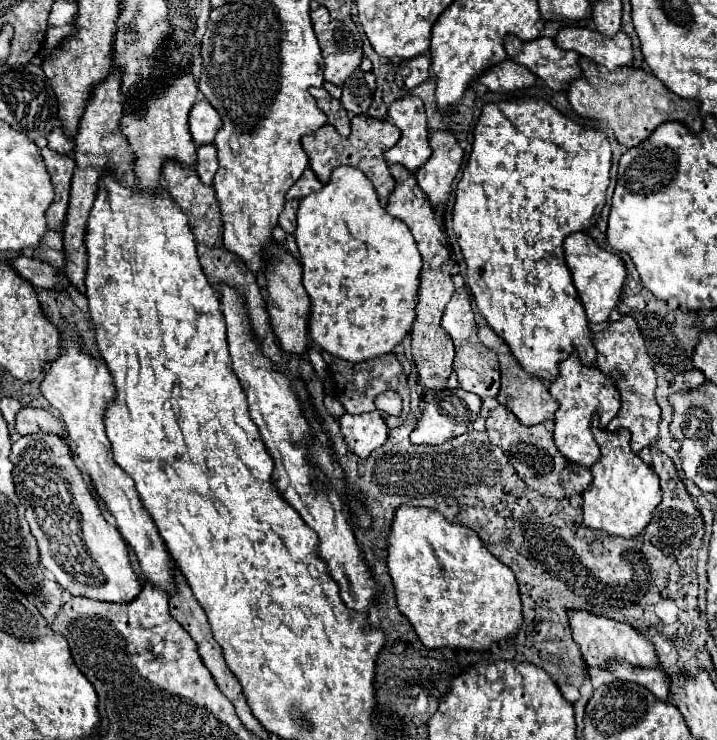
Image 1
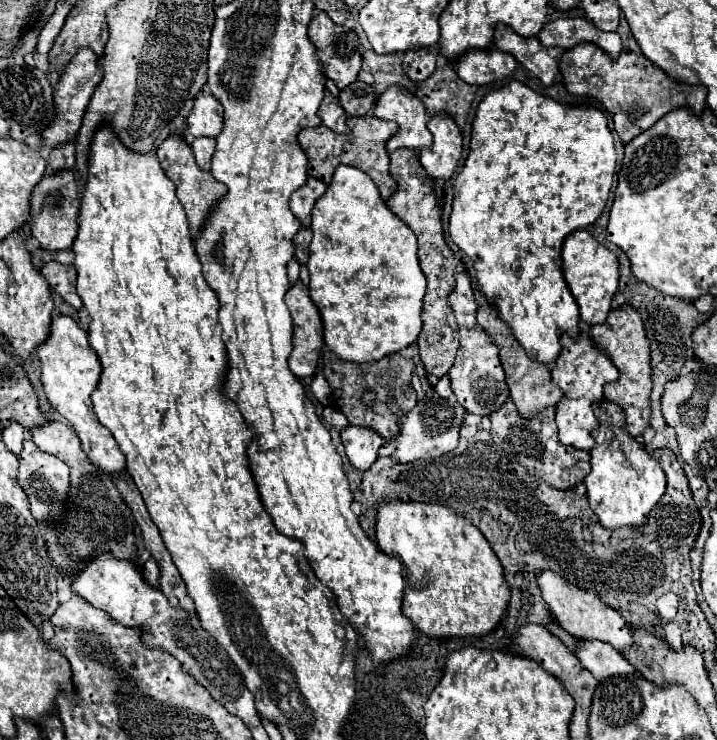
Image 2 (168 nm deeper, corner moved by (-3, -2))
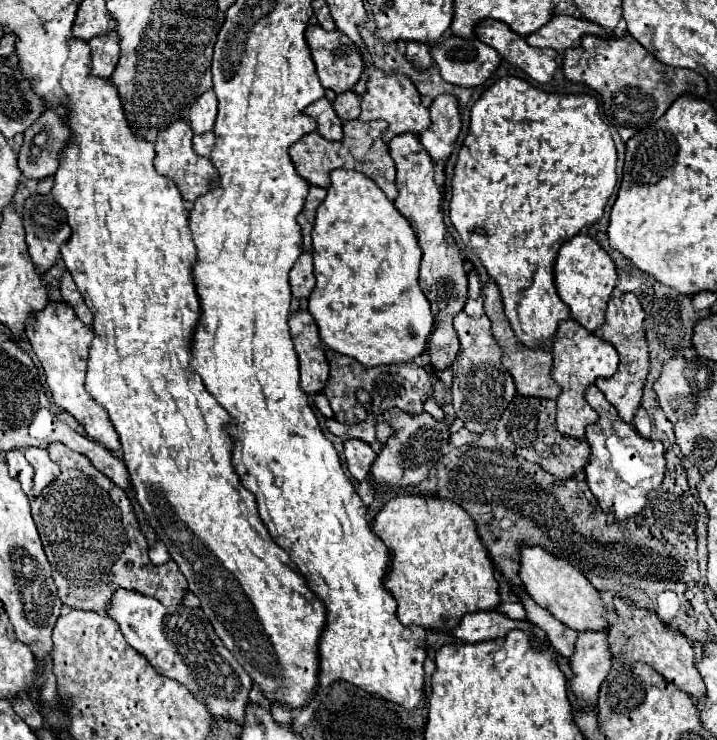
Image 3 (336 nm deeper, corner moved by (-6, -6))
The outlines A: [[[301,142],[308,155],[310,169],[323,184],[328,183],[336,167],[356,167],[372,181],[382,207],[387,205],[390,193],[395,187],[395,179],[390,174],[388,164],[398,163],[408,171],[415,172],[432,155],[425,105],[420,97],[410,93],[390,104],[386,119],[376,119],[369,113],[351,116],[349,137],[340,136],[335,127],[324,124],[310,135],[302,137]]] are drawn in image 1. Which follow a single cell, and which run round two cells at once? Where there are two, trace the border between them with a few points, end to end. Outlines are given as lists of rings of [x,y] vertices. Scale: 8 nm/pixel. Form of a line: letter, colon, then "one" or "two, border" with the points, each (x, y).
A: two, border (385, 119), (399, 130), (399, 137), (395, 143), (383, 153), (383, 159), (387, 164)

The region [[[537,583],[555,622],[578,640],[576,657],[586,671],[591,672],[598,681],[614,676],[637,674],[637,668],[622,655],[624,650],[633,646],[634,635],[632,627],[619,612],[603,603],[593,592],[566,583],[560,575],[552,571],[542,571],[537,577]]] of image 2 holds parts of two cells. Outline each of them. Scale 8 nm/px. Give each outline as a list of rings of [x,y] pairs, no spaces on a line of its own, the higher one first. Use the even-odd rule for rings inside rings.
[[[542,571],[537,577],[542,598],[563,630],[577,640],[599,640],[609,643],[619,652],[629,649],[634,644],[632,627],[622,615],[609,607],[593,592],[584,591],[571,583],[566,583],[560,575],[552,571]]]
[[[578,640],[576,657],[583,668],[598,680],[637,674],[637,668],[609,643],[599,640]]]

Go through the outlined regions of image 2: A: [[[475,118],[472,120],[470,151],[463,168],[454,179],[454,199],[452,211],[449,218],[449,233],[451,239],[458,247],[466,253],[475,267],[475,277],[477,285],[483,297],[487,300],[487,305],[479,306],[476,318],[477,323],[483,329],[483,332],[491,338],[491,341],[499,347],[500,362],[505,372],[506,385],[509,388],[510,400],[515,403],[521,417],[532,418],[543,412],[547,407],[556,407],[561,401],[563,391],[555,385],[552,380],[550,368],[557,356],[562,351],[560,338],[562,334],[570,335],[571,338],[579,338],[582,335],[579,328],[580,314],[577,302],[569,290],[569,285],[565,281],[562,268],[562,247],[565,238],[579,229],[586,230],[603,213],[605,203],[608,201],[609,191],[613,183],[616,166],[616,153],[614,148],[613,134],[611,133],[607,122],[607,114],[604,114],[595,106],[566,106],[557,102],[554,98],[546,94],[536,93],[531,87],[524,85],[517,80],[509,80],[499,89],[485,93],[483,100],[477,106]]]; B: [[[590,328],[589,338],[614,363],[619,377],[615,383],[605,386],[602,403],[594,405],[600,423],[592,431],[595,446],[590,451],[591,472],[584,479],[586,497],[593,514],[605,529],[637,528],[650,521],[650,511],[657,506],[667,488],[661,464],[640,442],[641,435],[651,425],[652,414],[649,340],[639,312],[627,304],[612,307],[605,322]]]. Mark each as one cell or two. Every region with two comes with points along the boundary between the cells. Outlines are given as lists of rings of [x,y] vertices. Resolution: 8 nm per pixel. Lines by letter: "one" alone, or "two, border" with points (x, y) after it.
A: two, border (488, 304), (496, 310), (498, 317), (509, 328), (524, 352), (530, 358), (550, 366)
B: two, border (604, 399), (607, 398), (621, 409), (625, 429), (634, 438), (639, 440)

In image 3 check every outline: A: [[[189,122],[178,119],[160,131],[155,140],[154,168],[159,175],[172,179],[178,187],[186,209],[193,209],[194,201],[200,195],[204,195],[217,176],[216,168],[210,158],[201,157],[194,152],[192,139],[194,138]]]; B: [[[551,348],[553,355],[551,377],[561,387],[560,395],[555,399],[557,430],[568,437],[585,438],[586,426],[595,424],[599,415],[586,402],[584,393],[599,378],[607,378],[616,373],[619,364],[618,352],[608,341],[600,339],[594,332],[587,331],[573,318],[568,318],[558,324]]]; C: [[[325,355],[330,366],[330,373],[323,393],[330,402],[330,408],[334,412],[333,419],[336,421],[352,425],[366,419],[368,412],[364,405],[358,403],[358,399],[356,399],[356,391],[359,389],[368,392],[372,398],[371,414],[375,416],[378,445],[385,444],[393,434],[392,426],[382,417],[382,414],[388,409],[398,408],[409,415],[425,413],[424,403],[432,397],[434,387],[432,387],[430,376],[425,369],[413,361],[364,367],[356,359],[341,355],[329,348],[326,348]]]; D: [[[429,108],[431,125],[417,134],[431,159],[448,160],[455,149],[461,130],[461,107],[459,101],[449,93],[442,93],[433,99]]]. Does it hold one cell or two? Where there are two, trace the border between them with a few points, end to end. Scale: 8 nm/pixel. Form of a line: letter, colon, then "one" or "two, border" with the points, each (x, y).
A: one
B: one
C: one
D: one

